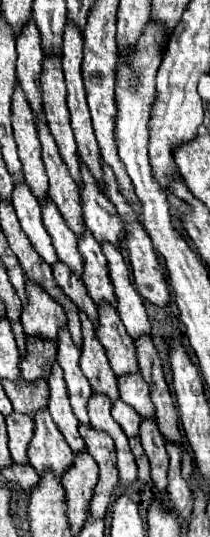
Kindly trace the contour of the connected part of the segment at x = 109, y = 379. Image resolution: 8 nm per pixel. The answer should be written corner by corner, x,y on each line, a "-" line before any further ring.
80,313
80,321
82,321
82,337
84,337
80,369
86,375
86,379
90,381
92,391
110,397
110,403
114,403
114,401
118,401
118,381
108,365
104,347
96,339
94,327
84,313

